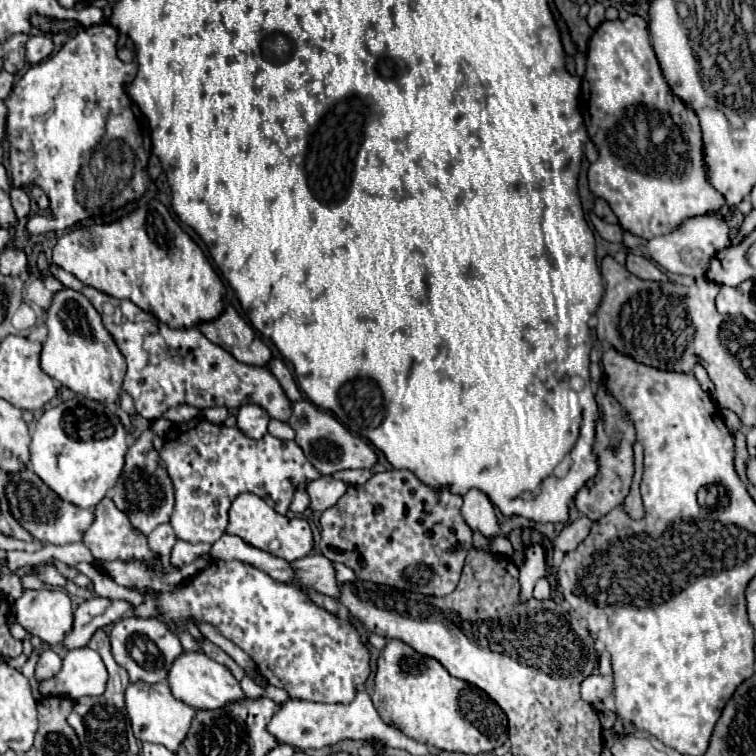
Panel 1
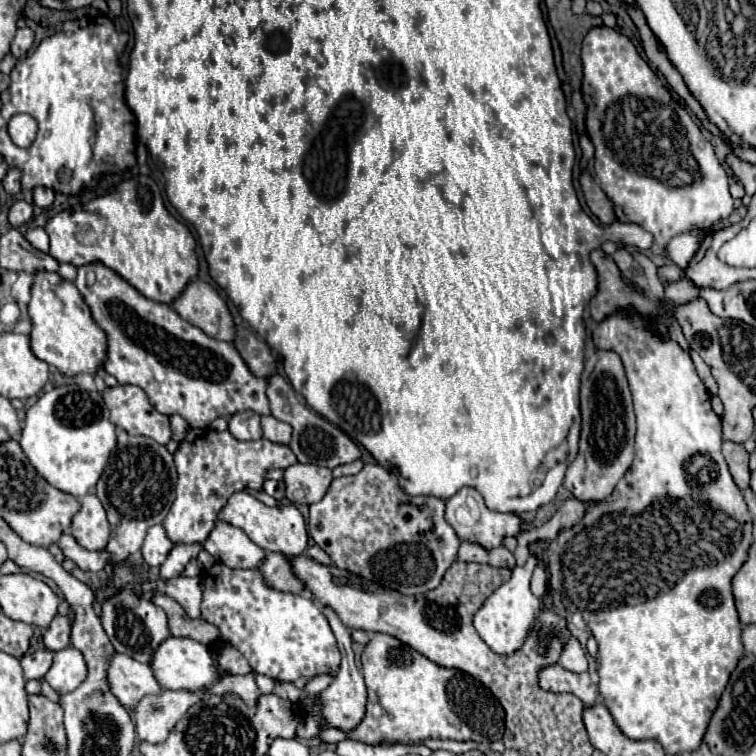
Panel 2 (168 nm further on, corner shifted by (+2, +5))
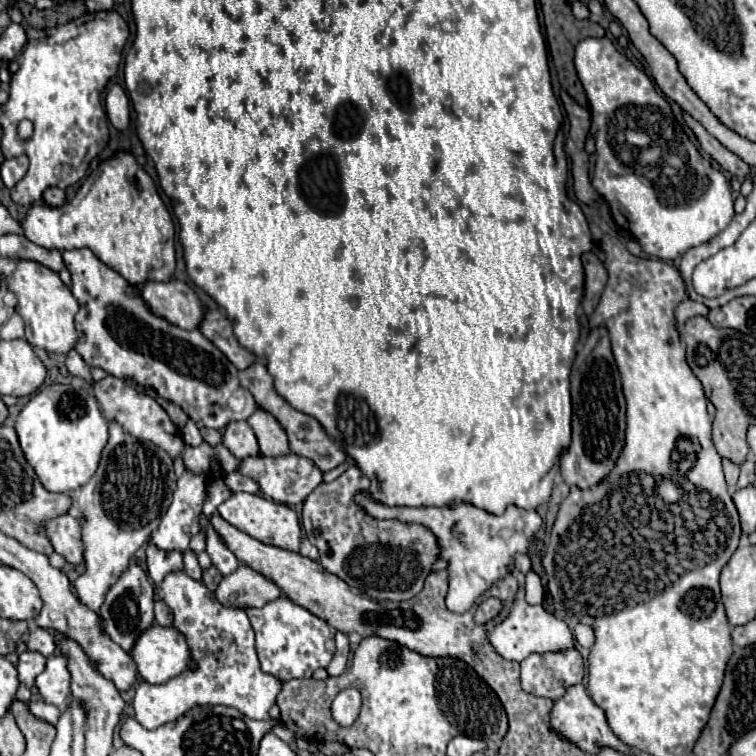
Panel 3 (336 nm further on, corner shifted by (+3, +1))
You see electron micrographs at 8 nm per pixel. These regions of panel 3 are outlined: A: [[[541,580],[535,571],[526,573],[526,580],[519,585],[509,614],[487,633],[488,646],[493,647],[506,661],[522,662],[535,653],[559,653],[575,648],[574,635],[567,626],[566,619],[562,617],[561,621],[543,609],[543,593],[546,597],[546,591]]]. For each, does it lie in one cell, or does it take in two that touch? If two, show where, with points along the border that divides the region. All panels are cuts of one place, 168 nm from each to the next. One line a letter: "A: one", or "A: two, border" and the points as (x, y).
A: two, border (524, 584), (524, 598), (531, 604), (542, 605)

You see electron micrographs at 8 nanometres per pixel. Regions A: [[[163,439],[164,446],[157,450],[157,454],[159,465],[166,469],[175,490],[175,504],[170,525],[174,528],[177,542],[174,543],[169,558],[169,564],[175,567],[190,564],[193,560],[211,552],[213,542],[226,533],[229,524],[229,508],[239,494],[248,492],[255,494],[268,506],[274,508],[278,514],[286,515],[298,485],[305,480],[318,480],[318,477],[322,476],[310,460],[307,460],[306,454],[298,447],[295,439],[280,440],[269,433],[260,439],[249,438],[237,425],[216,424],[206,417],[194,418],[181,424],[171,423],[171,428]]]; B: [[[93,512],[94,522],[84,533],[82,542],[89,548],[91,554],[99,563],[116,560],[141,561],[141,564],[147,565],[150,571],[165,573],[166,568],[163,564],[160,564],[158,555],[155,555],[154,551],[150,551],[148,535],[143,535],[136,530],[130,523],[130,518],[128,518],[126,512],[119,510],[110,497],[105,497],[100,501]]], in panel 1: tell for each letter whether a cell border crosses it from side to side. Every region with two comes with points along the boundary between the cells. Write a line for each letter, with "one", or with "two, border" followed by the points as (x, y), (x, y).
A: two, border (177, 539), (193, 543), (204, 541), (211, 545)
B: one

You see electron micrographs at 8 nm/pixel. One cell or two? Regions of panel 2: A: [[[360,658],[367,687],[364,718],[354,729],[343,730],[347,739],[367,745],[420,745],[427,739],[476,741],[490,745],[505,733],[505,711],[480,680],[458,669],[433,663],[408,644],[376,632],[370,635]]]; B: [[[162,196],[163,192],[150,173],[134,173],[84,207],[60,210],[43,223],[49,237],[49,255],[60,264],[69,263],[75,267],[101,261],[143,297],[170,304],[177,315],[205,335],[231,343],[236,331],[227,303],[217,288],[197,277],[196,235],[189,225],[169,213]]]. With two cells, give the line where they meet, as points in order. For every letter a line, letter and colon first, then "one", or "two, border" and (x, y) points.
A: one
B: two, border (197, 277), (193, 277), (170, 303)

